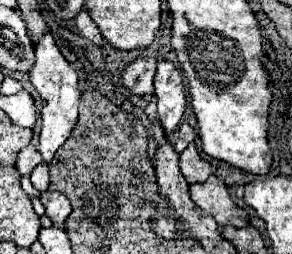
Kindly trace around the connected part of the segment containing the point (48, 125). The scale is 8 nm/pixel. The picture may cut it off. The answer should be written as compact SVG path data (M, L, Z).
M50 32L36 42L36 64L30 70L30 82L38 90L42 98L42 132L40 132L40 154L44 162L50 162L56 150L68 140L74 124L78 120L78 104L80 104L80 88L78 88L78 74L76 70L64 60L54 38Z

